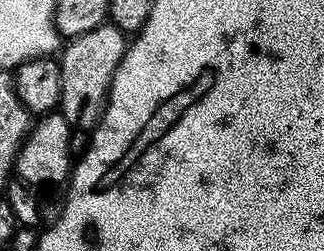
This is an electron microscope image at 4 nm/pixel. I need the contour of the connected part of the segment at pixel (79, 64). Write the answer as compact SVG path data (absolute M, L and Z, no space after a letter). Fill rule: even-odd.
M112 24L100 26L91 32L83 32L83 36L68 39L64 43L59 54L63 80L59 112L69 121L70 127L89 132L97 125L101 113L105 111L109 85L123 60L126 45L125 31Z

